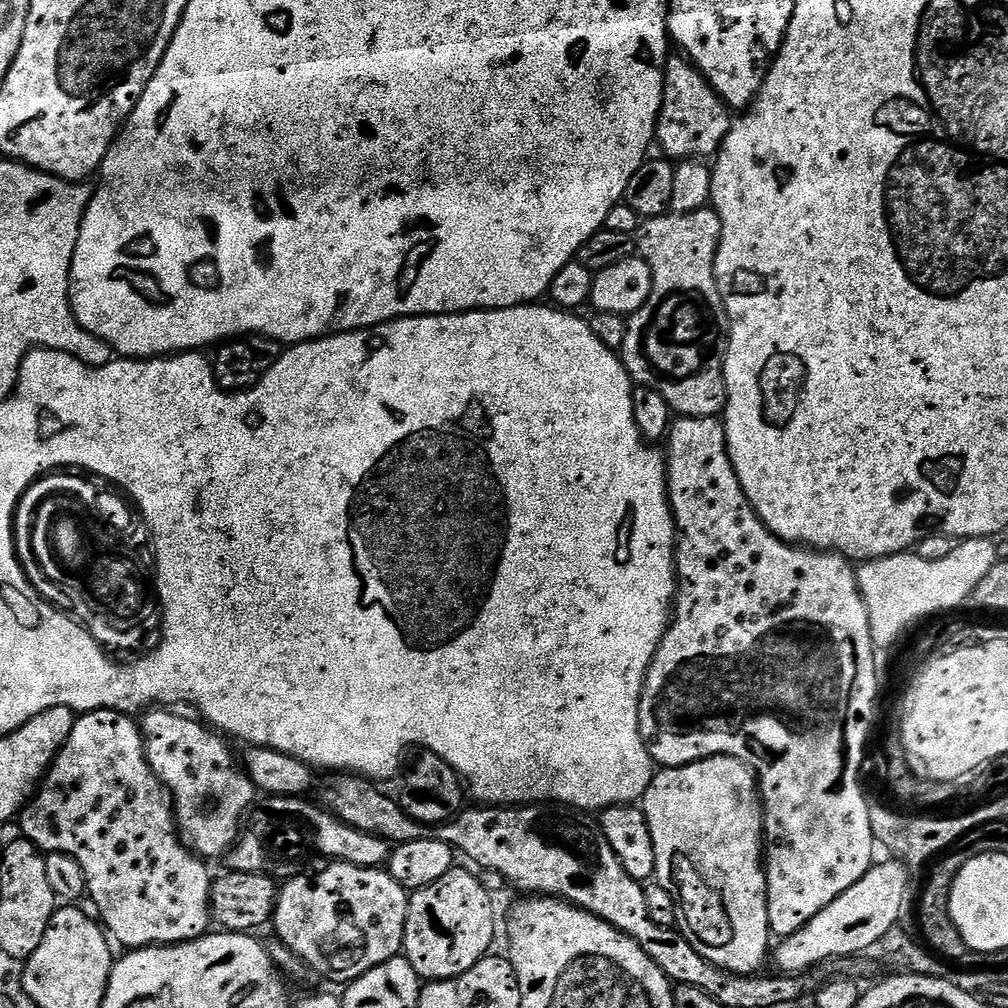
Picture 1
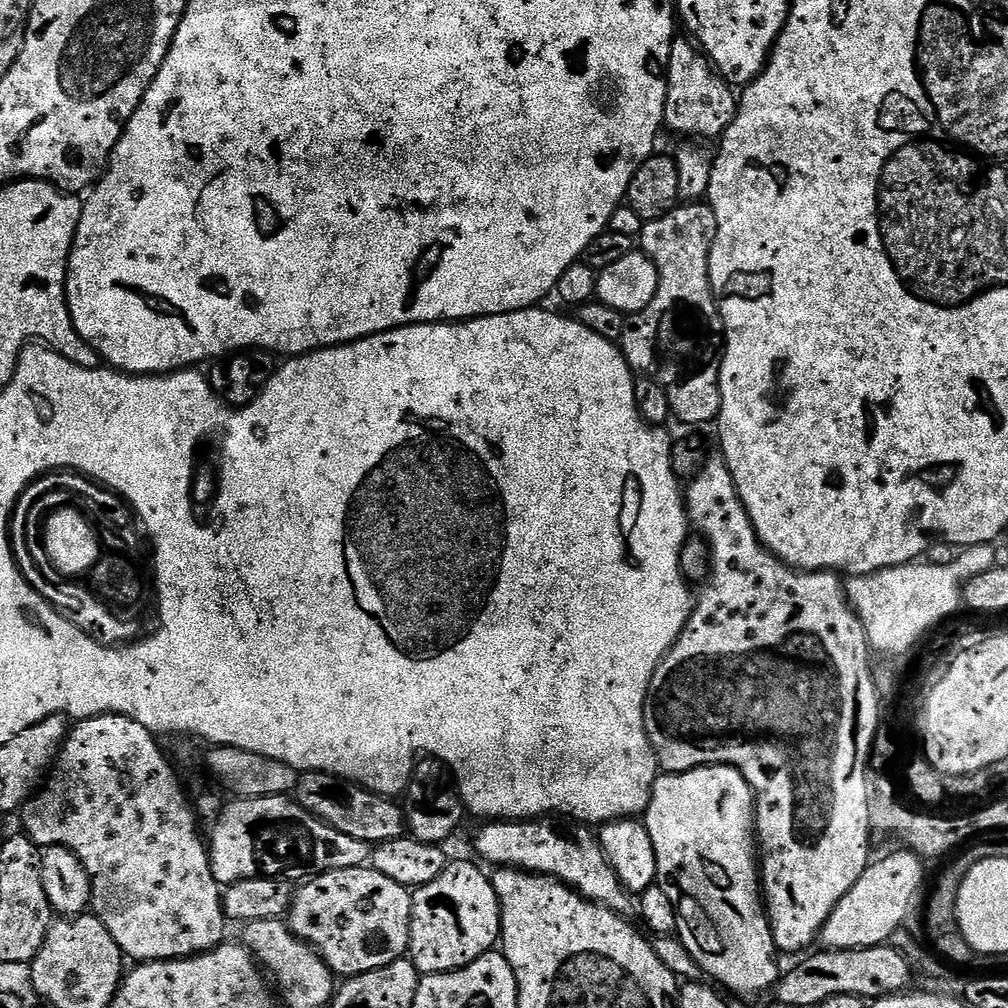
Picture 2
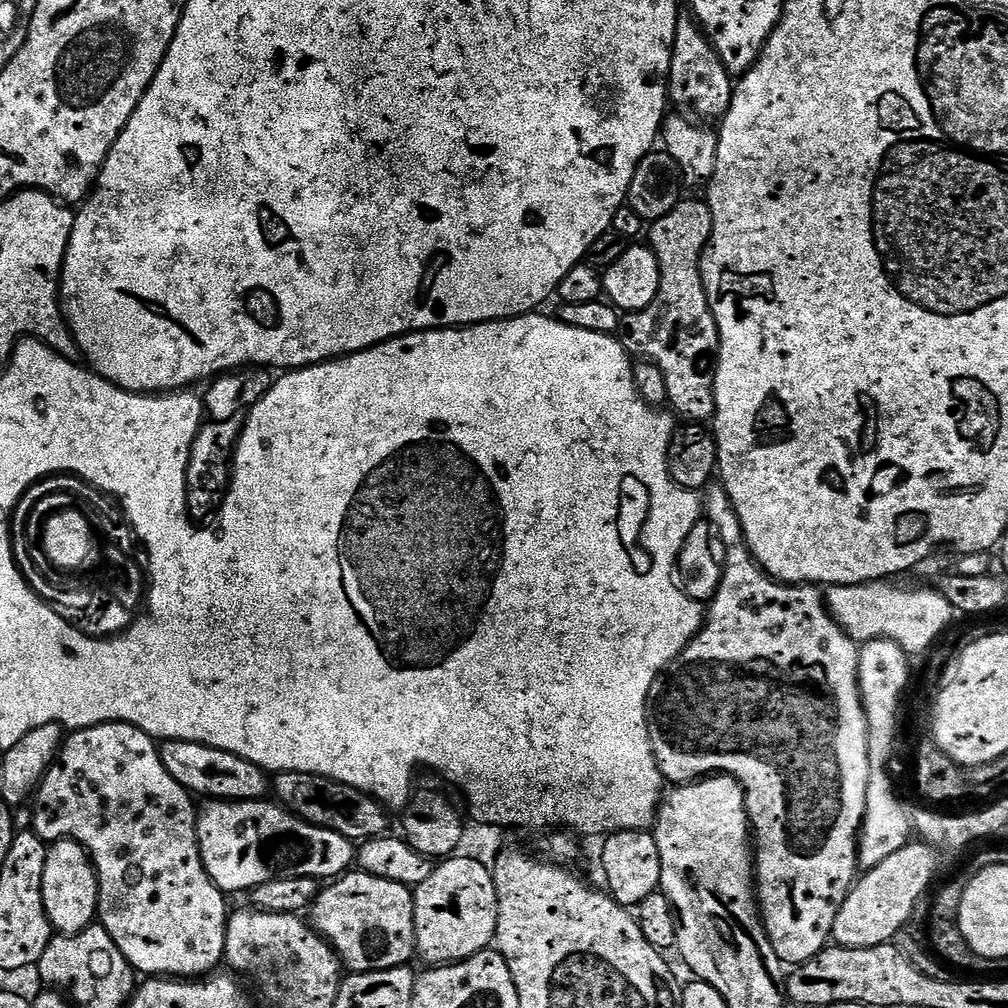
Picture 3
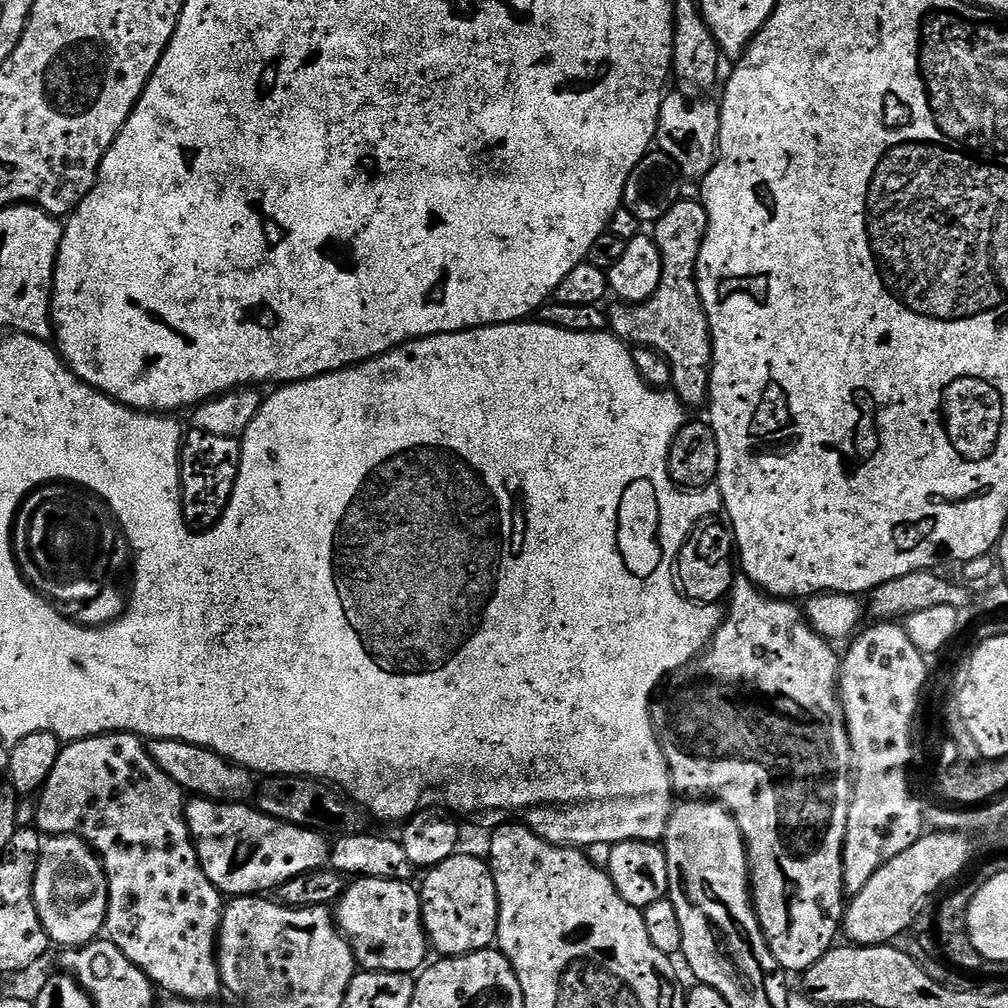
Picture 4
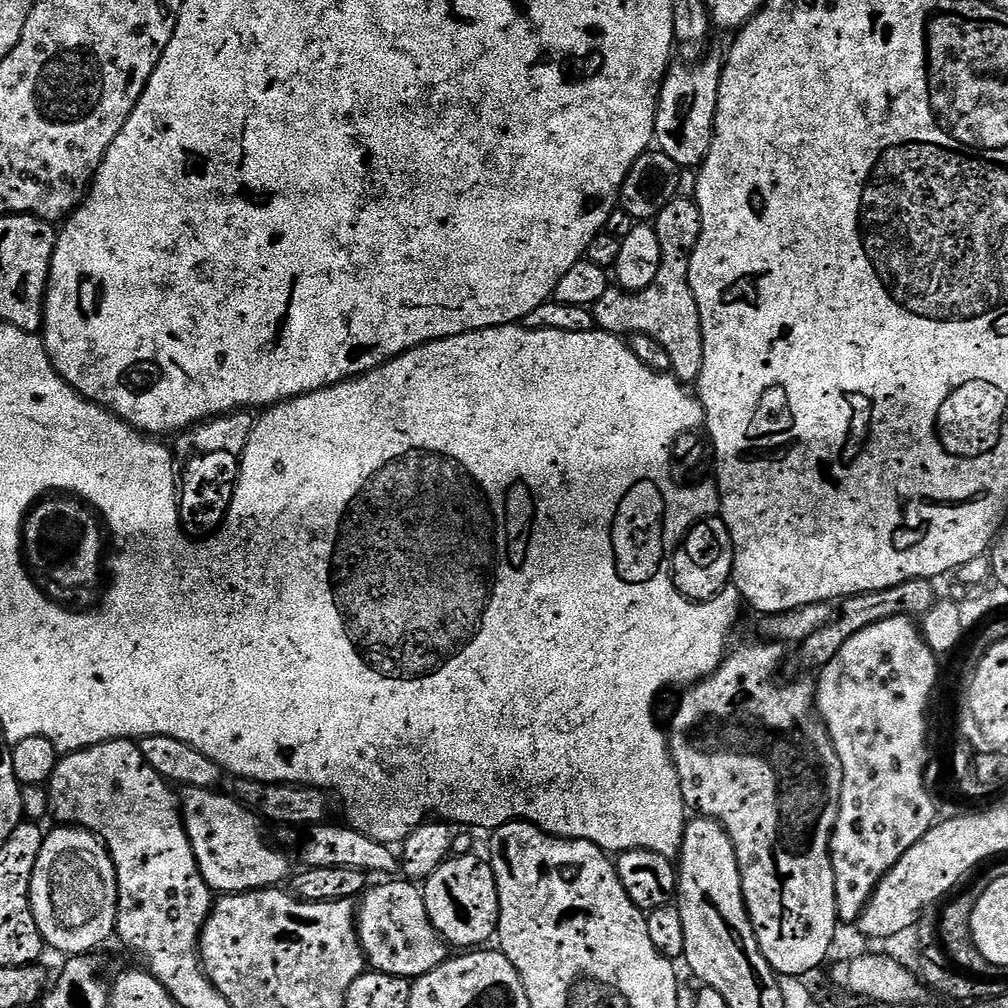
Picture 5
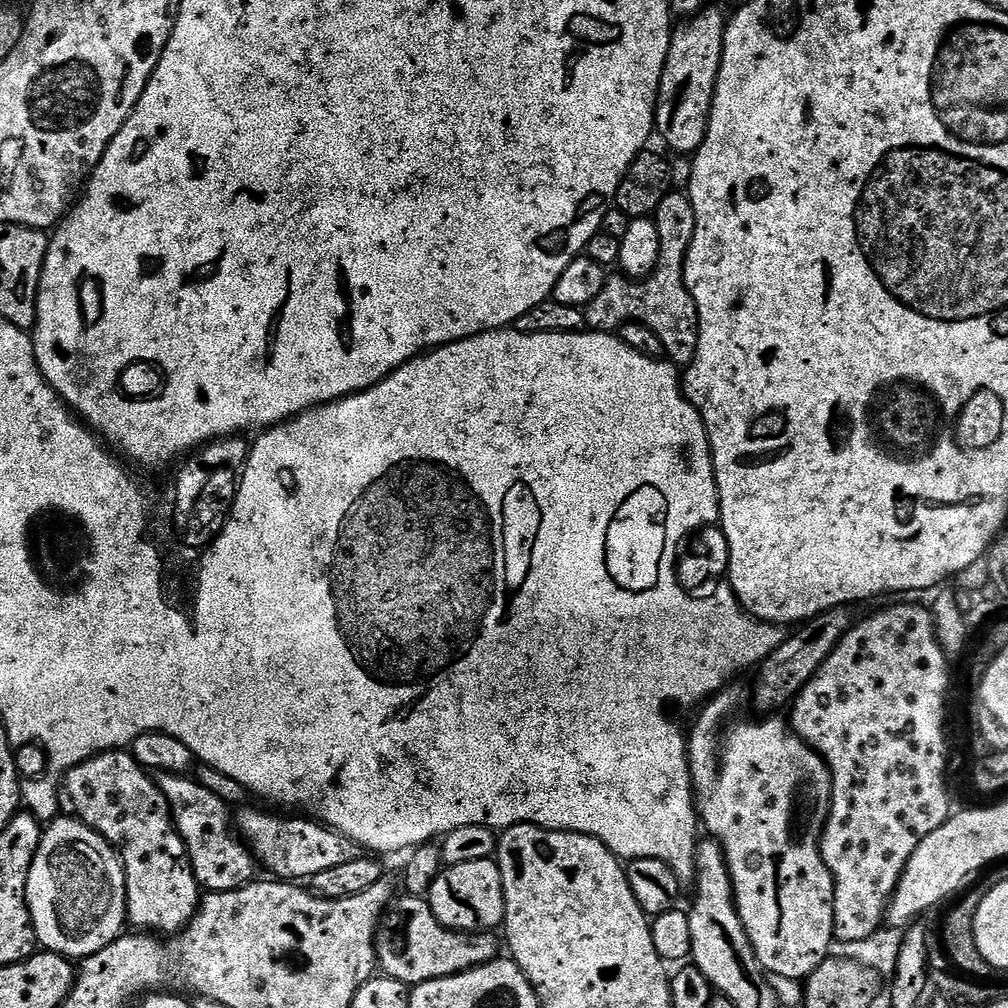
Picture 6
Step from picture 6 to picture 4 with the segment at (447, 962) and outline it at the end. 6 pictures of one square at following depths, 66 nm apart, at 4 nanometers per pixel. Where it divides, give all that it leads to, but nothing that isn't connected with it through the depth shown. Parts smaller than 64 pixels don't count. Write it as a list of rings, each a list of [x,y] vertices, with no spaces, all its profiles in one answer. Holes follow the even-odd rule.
[[[369,876],[353,879],[335,905],[334,919],[363,971],[416,974],[429,959],[430,941],[424,931],[420,894],[415,883]]]

